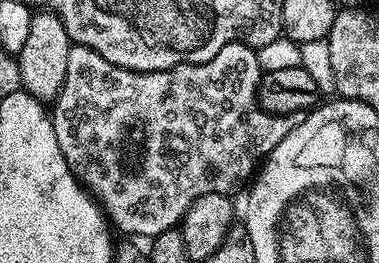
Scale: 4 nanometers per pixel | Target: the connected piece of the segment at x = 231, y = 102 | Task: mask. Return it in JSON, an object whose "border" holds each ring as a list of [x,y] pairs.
{"border":[[[242,42],[224,44],[212,60],[201,62],[201,64],[182,63],[180,66],[173,66],[170,70],[129,70],[123,66],[112,64],[104,60],[92,48],[71,45],[68,52],[68,76],[64,76],[64,84],[60,88],[58,97],[52,103],[52,117],[56,128],[56,140],[60,143],[60,152],[64,152],[64,160],[68,160],[68,168],[77,176],[78,181],[91,191],[100,203],[107,219],[112,223],[115,231],[123,230],[126,236],[139,234],[145,240],[152,240],[160,232],[175,229],[181,223],[182,218],[188,212],[188,208],[200,196],[205,194],[229,195],[242,181],[245,183],[259,169],[260,163],[267,154],[301,124],[303,115],[296,114],[270,114],[258,105],[258,85],[262,82],[262,66],[258,62],[258,51],[253,46],[245,46]]]}

